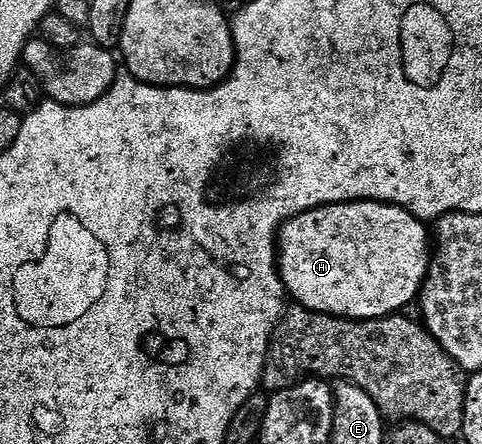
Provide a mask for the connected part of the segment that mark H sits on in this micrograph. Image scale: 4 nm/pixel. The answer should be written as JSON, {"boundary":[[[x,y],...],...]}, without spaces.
{"boundary":[[[353,200],[349,204],[326,204],[308,212],[297,214],[293,219],[286,220],[279,229],[277,237],[277,263],[279,277],[283,279],[286,295],[291,296],[296,305],[308,308],[310,312],[320,312],[330,316],[343,316],[347,320],[380,320],[383,316],[397,314],[405,303],[417,300],[423,279],[427,276],[427,268],[431,265],[433,244],[429,239],[429,228],[424,221],[415,217],[412,212],[398,208],[396,204],[384,204],[378,200]]]}

